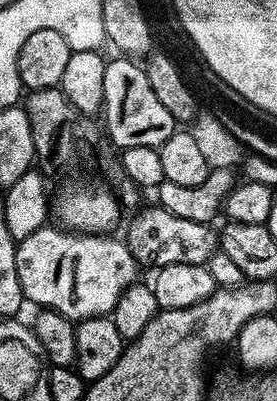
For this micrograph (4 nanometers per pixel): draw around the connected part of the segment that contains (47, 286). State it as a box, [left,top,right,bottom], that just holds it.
[16,225,138,321]

